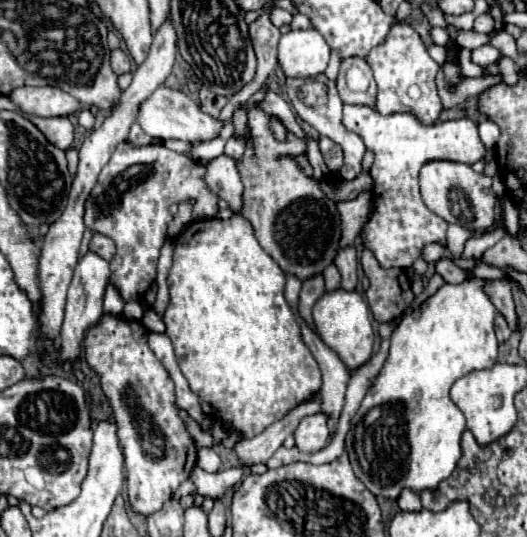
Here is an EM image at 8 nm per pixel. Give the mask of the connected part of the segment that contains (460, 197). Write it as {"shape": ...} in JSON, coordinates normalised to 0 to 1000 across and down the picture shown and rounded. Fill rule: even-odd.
{"shape":[[[812,302],[797,317],[797,358],[808,384],[854,417],[892,421],[892,432],[922,432],[941,417],[941,361],[934,354],[934,331],[903,324],[888,305],[869,302]]]}

